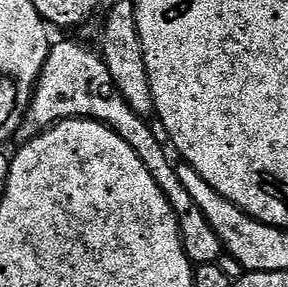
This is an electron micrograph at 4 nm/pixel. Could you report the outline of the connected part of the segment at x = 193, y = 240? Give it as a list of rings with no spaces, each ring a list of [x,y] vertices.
[[[62,40],[51,43],[50,53],[40,70],[38,85],[34,88],[34,96],[30,100],[30,111],[20,129],[23,141],[31,140],[39,132],[52,127],[60,120],[98,120],[107,124],[112,131],[120,134],[132,150],[136,150],[136,158],[148,166],[152,178],[156,178],[156,186],[168,198],[172,210],[178,219],[180,234],[184,242],[184,250],[191,264],[216,264],[223,259],[224,249],[220,238],[216,238],[216,230],[208,226],[208,218],[200,214],[200,206],[196,206],[188,190],[180,182],[180,174],[175,161],[166,157],[167,146],[160,145],[152,134],[147,117],[136,114],[128,102],[124,102],[124,94],[116,90],[116,82],[112,82],[112,74],[108,74],[108,66],[101,55],[74,40]]]

